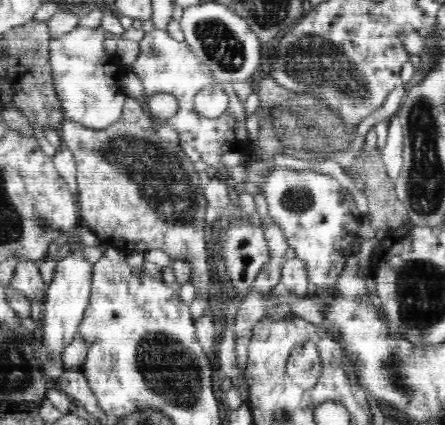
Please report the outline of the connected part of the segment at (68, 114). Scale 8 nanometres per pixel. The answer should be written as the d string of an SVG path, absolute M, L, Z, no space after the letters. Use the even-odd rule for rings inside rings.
M76 26L72 31L49 41L49 64L53 77L53 88L60 100L64 115L67 119L76 121L90 129L106 129L115 124L122 117L125 99L127 98L121 83L121 72L107 73L103 71L104 65L120 66L120 58L110 55L104 47L104 34L100 28Z

